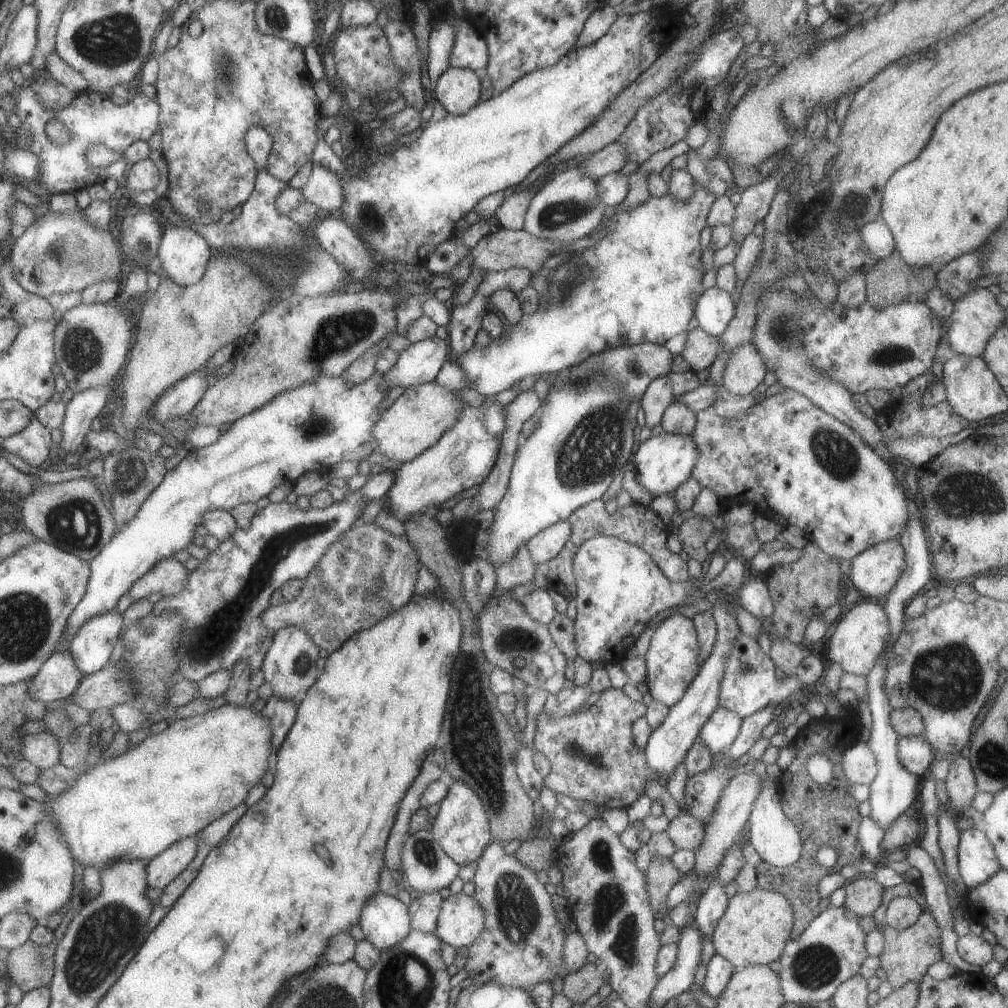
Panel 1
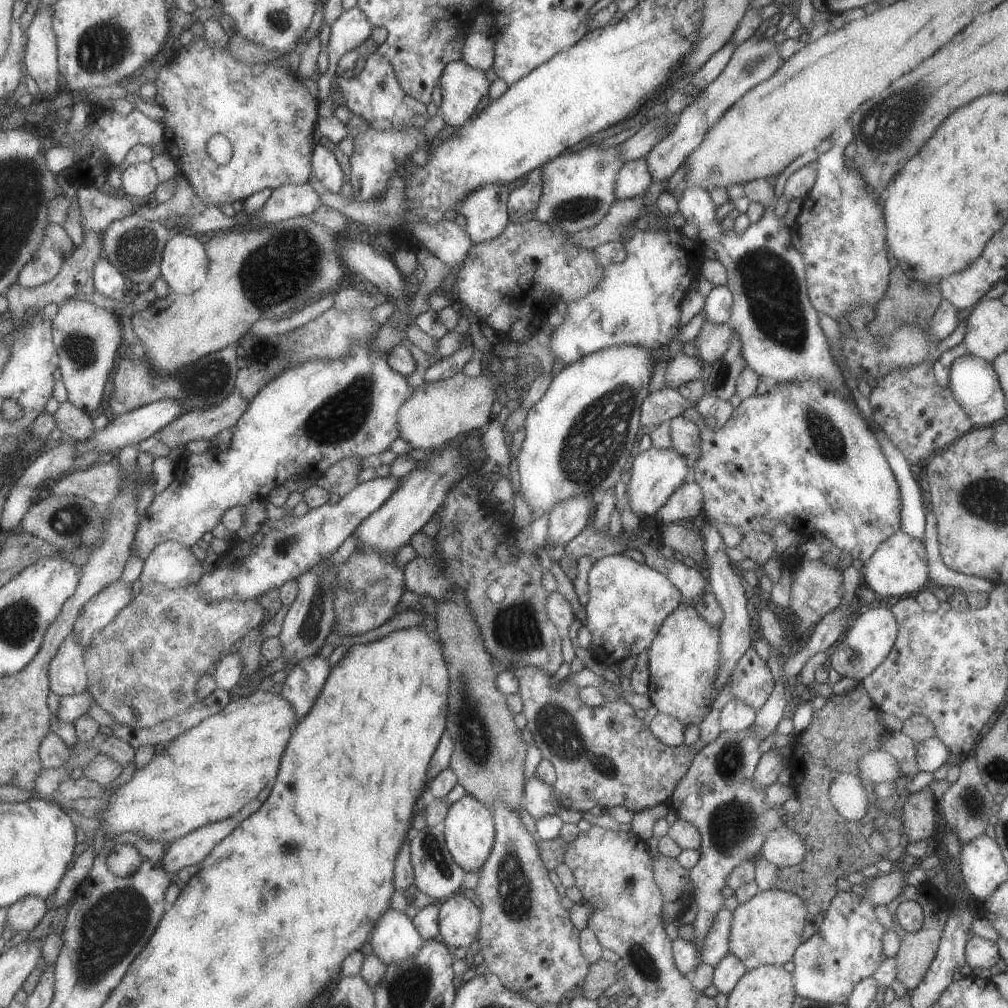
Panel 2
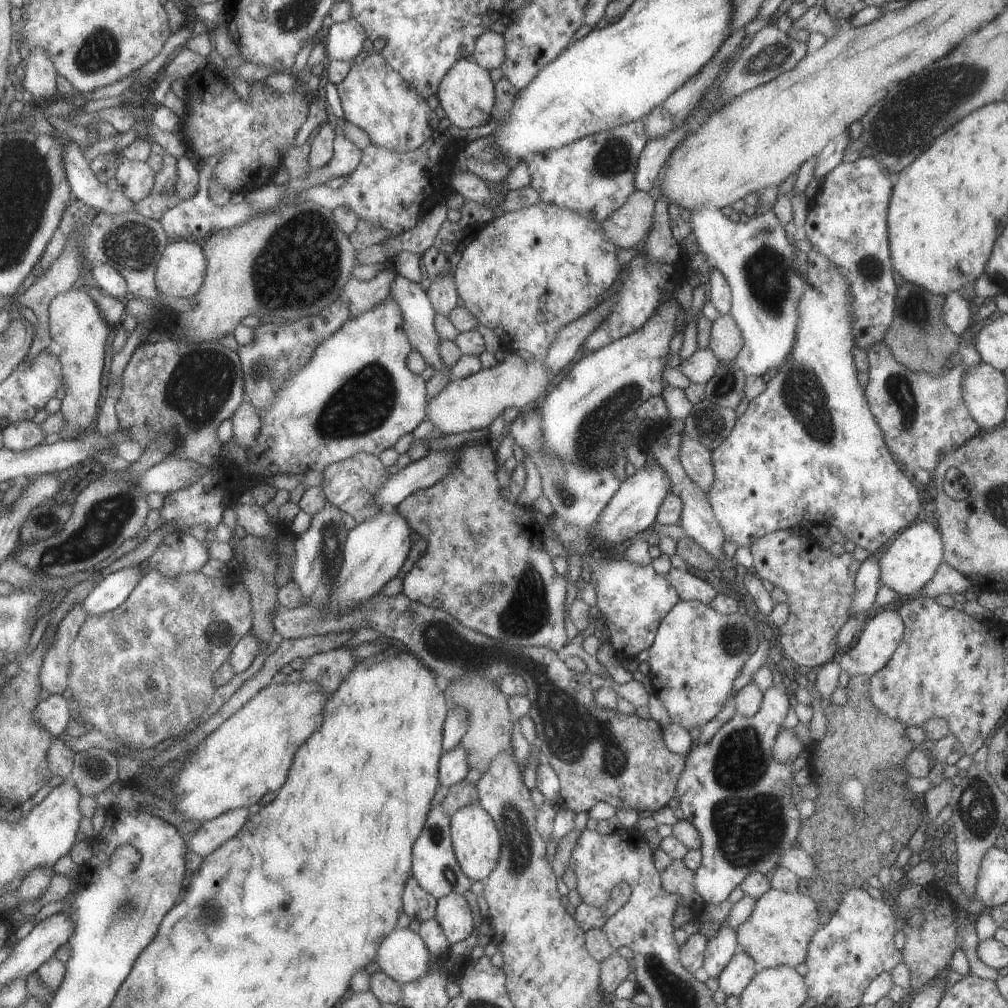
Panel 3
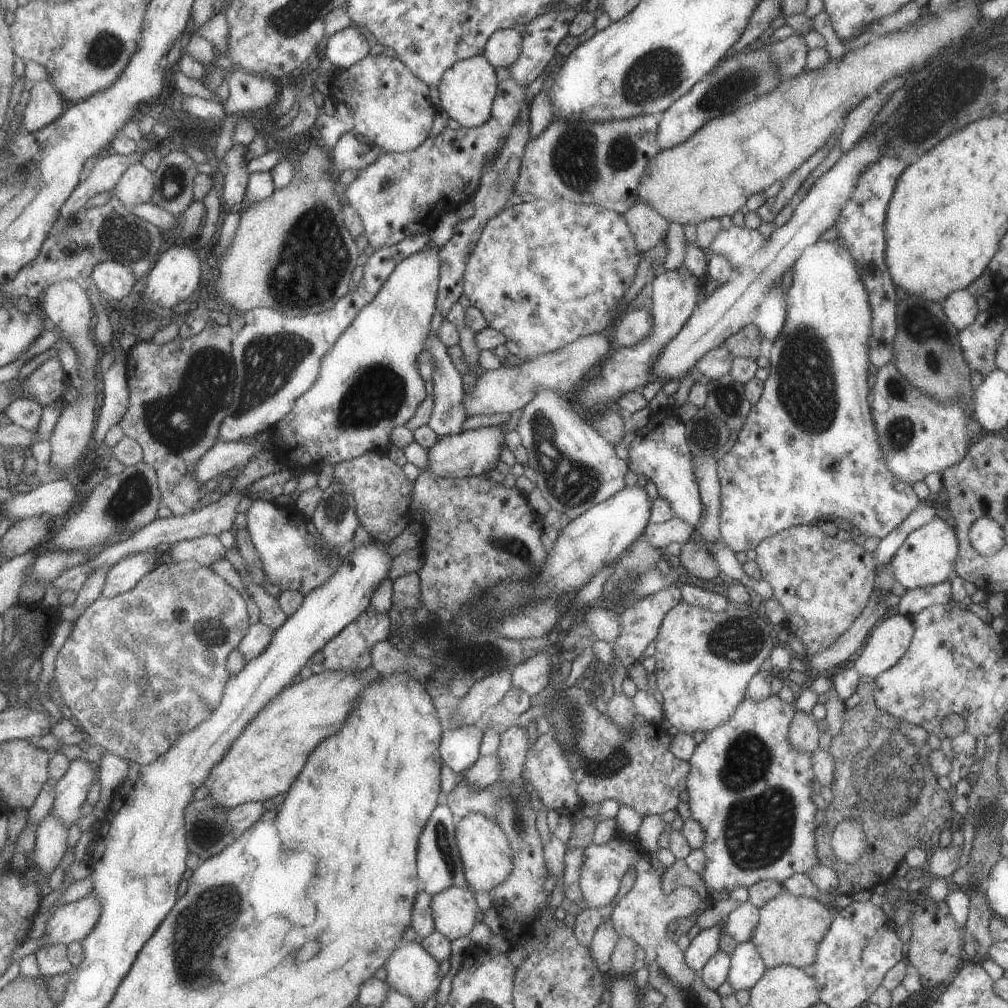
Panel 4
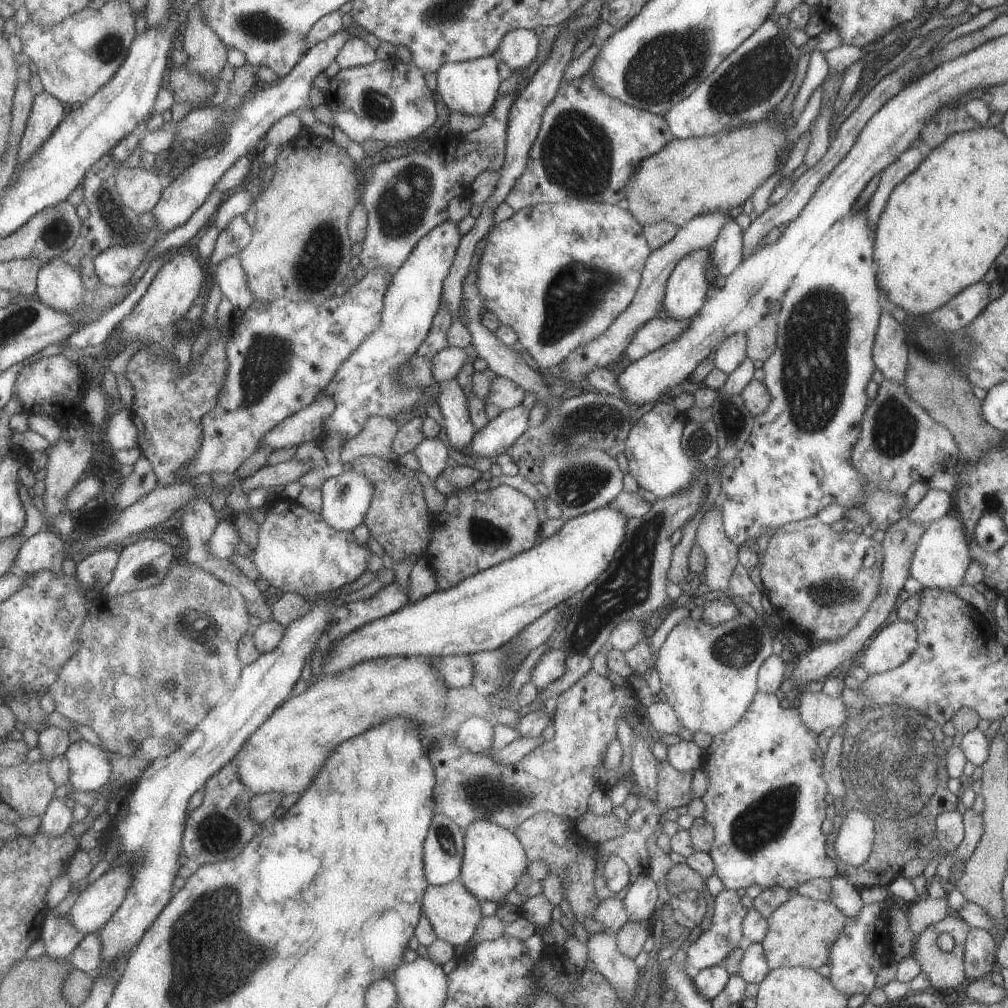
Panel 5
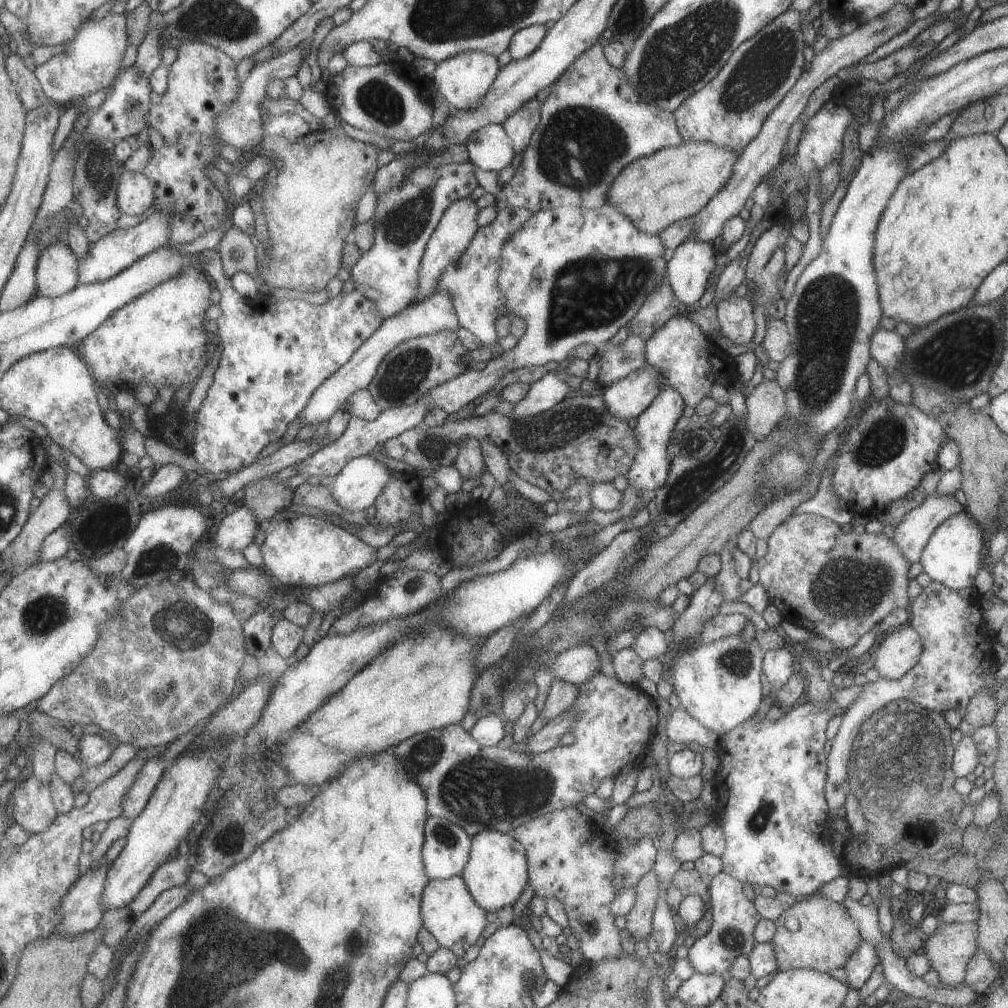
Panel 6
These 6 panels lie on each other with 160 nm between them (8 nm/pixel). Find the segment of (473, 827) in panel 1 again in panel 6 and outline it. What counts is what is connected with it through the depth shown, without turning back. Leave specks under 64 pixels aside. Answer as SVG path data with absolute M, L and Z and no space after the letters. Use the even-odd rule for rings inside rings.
M485 830L470 837L469 858L463 867L463 882L471 898L485 912L512 906L528 882L527 859L523 845L510 834Z

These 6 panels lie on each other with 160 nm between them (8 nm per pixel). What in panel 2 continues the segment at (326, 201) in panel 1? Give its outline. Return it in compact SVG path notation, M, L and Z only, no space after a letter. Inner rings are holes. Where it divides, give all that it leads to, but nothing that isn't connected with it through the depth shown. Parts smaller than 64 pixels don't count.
M314 144L310 166L311 176L315 177L315 180L319 180L325 190L329 190L331 194L339 192L344 183L343 173L335 160L335 156L323 144Z

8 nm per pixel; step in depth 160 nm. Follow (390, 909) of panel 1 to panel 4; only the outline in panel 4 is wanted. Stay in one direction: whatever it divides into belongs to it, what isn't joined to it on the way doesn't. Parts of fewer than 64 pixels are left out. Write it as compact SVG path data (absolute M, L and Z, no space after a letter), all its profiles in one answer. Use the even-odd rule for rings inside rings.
M401 939L383 967L390 988L409 997L417 1007L435 994L442 979L439 963L414 941Z

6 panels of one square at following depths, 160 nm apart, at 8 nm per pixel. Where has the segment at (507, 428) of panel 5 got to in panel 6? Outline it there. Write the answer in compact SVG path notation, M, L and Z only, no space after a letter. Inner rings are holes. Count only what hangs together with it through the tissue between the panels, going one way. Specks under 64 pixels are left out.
M566 370L547 372L543 378L529 385L525 398L513 406L509 418L511 420L529 418L529 416L549 410L557 402L563 400L567 392L571 390L567 386L568 376Z

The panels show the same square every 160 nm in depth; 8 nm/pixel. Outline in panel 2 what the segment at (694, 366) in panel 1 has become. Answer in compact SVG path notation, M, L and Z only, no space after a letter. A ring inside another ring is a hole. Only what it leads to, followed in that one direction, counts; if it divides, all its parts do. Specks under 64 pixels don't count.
M704 321L697 336L692 340L696 357L702 362L713 363L720 360L729 346L731 328L727 324Z

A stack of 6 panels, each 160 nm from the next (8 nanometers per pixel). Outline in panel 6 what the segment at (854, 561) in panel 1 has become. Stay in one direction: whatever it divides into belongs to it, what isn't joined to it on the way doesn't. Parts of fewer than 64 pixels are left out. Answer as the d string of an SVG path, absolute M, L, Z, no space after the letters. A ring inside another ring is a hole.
M961 511L943 520L925 543L919 564L931 581L940 582L949 589L967 589L973 585L977 570L984 567L985 534L978 522L967 512Z

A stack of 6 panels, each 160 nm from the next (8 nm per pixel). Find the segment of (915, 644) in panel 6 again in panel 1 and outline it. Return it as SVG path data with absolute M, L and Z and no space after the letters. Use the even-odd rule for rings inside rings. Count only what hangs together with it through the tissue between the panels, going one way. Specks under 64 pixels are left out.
M858 600L850 607L847 607L845 614L841 615L841 620L837 622L833 636L827 644L827 654L829 660L839 664L843 673L851 673L865 677L867 672L873 668L875 660L879 657L887 636L889 636L889 626L887 626L887 616L876 600Z

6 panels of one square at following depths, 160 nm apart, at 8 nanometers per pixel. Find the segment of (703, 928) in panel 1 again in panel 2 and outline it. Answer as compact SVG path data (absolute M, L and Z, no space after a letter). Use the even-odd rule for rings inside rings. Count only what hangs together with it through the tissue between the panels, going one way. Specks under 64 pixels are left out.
M721 906L717 914L713 916L710 930L703 940L701 948L701 964L717 966L717 962L729 953L729 928L731 925L732 913Z

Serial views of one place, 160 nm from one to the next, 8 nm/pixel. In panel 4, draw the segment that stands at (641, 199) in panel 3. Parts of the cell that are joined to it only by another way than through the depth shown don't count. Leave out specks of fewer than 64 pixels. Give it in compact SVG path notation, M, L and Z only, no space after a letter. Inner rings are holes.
M637 200L623 216L641 253L658 245L667 234L669 222L644 202Z

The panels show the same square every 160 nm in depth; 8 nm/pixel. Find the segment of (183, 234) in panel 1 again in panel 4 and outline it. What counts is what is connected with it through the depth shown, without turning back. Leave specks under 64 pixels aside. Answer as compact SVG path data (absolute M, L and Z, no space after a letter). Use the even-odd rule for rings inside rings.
M174 246L161 254L148 274L146 296L159 307L175 308L201 284L201 260L191 248Z

